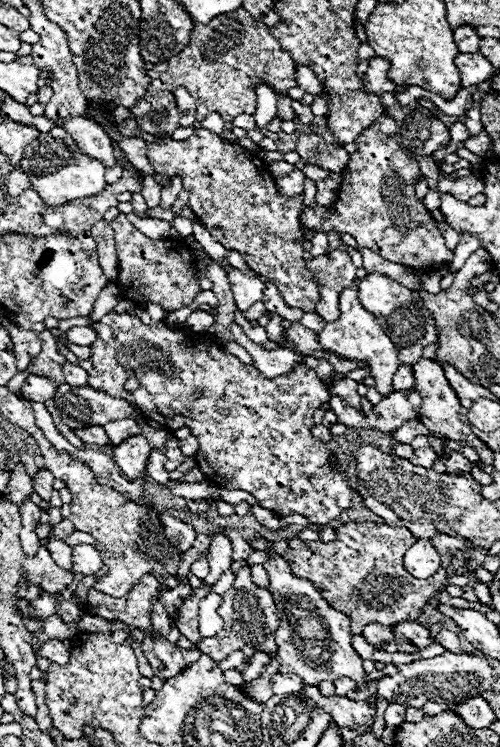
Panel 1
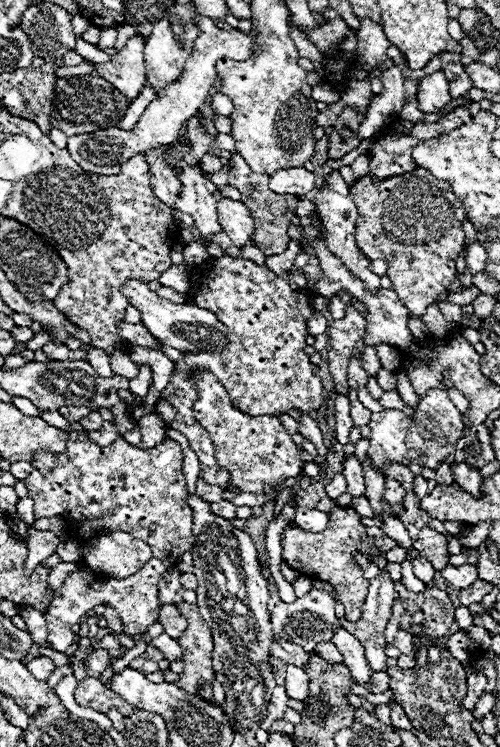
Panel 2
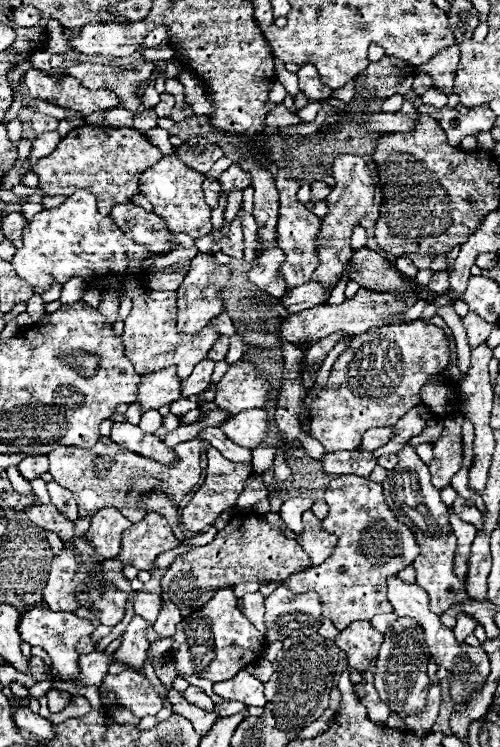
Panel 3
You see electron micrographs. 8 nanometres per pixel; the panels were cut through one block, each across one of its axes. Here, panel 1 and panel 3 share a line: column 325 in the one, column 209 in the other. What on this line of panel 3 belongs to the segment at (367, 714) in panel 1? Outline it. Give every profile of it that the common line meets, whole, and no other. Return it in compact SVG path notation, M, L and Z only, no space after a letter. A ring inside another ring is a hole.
M188 686L184 692L184 698L196 706L200 706L202 710L212 710L214 708L214 702L210 700L210 696L206 696L198 686Z

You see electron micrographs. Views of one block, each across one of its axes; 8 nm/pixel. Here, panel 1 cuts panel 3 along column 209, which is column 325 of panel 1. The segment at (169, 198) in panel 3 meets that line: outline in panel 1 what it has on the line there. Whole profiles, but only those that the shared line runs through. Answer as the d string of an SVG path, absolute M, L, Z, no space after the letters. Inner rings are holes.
M386 114L380 116L358 140L358 150L350 154L342 170L342 184L332 206L318 208L316 202L300 212L300 220L310 230L350 234L358 246L378 252L384 260L408 264L412 268L432 270L436 264L450 264L454 252L446 248L442 234L428 216L428 210L418 202L414 192L416 176L420 174L418 162L406 156L398 144L398 128Z

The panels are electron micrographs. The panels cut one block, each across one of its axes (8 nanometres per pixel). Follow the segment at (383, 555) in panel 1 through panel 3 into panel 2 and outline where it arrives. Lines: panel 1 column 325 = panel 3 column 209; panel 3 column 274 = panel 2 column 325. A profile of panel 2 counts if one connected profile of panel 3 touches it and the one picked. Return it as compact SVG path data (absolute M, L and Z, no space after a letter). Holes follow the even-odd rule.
M336 508L330 512L328 528L324 532L306 532L296 522L290 522L280 536L282 542L282 558L296 572L324 580L334 586L334 590L342 596L342 604L346 608L346 620L358 622L362 616L362 604L368 594L368 580L362 576L362 568L356 564L352 552L358 552L358 540L366 536L366 526L360 522L358 514L350 508Z

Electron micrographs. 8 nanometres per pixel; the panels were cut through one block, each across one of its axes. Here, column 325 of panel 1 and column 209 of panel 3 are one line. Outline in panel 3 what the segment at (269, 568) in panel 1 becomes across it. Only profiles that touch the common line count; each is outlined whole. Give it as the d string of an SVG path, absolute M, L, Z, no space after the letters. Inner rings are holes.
M218 588L202 608L194 610L176 626L174 642L168 654L178 672L206 678L210 682L222 682L234 678L248 664L262 660L266 638L238 610L236 600L238 598L232 588Z

